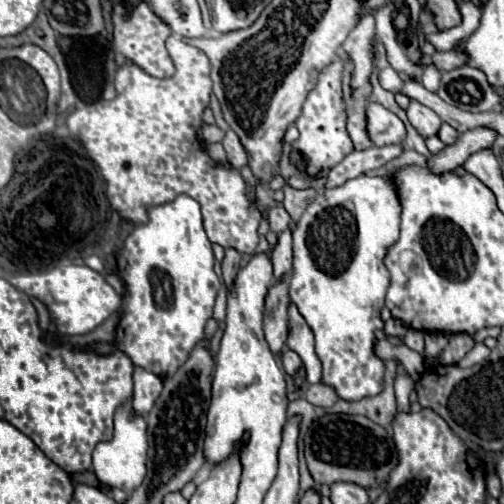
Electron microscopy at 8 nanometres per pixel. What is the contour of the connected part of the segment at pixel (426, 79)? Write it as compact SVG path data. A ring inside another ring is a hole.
M427 66L425 72L423 72L423 78L421 78L421 84L429 90L429 92L437 92L439 90L439 80L441 80L441 72L437 66Z

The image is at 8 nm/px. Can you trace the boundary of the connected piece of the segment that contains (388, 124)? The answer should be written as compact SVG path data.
M367 102L365 106L367 118L367 134L375 146L385 144L399 144L405 140L405 126L403 122L381 104Z

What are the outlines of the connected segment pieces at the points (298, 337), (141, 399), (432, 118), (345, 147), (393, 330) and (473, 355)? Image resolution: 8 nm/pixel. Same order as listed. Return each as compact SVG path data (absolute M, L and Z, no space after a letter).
M291 310L291 324L289 324L289 338L287 348L297 352L305 366L305 380L315 384L321 380L321 364L313 348L313 332L299 314L299 310Z
M135 368L133 382L135 382L133 408L135 408L137 414L147 414L153 408L155 400L161 396L163 382L157 374L147 372L145 368Z
M415 100L407 108L407 118L423 140L437 136L441 124L443 124L435 112L431 112L429 108L423 108L423 104L415 104Z
M339 52L337 60L333 60L329 66L325 66L319 72L319 80L315 88L307 94L301 116L295 120L295 126L299 130L299 138L291 142L291 148L301 152L305 158L305 174L315 178L323 170L331 170L335 164L339 164L347 154L353 152L353 142L347 132L347 102L343 98L341 90L341 72L343 66L349 62L349 56L345 52Z
M393 316L385 320L385 332L389 336L403 336L407 332L407 326L401 322L401 320L395 320Z
M475 344L475 346L467 352L467 356L463 356L463 360L459 360L457 364L459 364L461 368L471 368L471 366L483 362L483 360L489 356L489 352L491 352L491 350L489 350L485 344Z

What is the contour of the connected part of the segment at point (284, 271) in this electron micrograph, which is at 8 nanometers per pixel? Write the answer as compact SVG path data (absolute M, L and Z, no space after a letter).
M285 230L277 236L275 246L271 248L271 262L273 262L275 278L289 276L291 258L293 258L293 254L291 254L291 230Z

